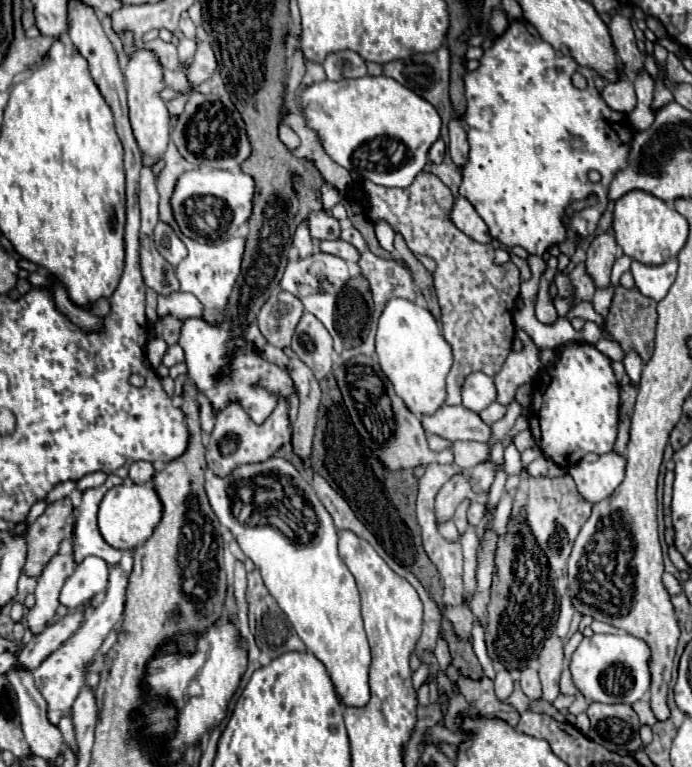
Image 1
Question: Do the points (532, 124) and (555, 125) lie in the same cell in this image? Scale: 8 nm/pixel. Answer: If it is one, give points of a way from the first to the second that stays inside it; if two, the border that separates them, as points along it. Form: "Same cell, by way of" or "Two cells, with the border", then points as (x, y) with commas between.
Same cell, by way of (544, 126)

